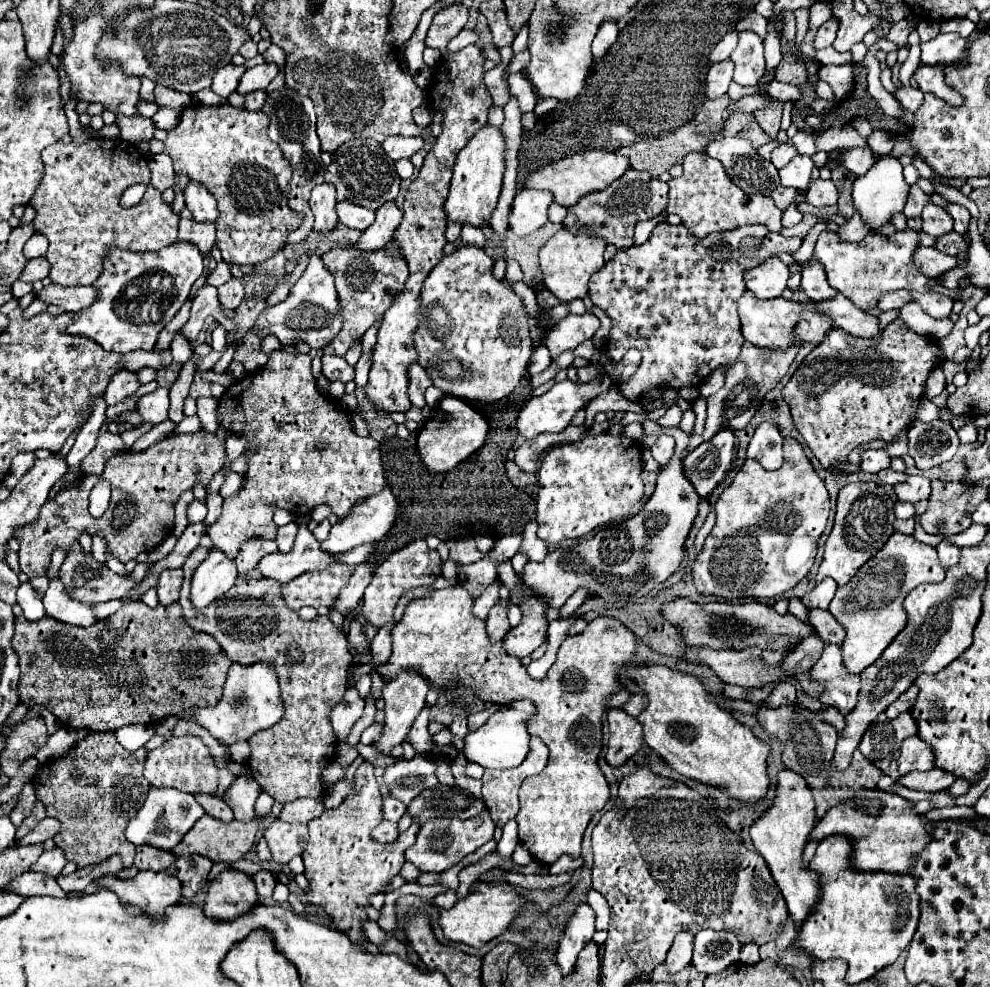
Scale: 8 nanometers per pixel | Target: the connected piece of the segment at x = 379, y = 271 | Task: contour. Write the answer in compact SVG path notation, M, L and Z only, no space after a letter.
M351 243L333 247L331 251L327 251L323 255L323 263L327 265L327 269L331 269L331 273L335 277L339 305L341 305L343 317L345 317L343 329L331 341L331 345L327 345L327 349L323 349L323 353L327 353L327 355L345 355L347 349L357 339L361 339L361 335L377 319L383 317L385 309L391 305L391 297L399 289L403 289L405 279L409 275L409 269L407 269L405 259L401 259L401 255L389 255L385 249L363 251L363 249L357 249Z

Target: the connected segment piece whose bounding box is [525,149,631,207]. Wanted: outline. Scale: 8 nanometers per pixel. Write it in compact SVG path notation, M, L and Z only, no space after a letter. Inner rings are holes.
M591 149L583 153L575 153L569 157L563 157L559 161L553 161L551 165L531 173L525 179L527 189L547 189L555 195L555 201L563 207L573 207L581 197L593 191L603 191L607 189L615 179L619 179L627 169L629 169L627 157L613 153L613 151L603 151L603 149Z

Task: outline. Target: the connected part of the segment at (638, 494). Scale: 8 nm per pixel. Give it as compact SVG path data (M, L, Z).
M603 431L549 449L537 473L539 539L553 545L563 539L583 537L599 525L629 519L631 509L643 501L645 485L641 475L641 445L623 433L611 435Z

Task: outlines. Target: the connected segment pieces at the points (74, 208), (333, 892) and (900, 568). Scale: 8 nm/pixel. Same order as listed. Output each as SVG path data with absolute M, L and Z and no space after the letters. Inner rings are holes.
M93 137L87 143L63 143L57 141L43 151L45 173L35 189L29 205L35 207L33 229L35 233L49 239L49 255L47 261L51 265L49 277L51 283L61 287L79 287L91 285L101 273L101 259L109 245L117 245L129 251L159 251L177 241L177 225L179 215L173 213L171 205L163 201L161 191L151 187L151 169L147 159L139 153L133 143L125 143L123 139L105 139ZM143 183L147 187L143 199L133 207L121 207L119 199L129 185Z
M363 763L355 773L357 795L347 797L339 807L325 809L321 817L309 821L309 843L303 851L305 877L309 889L303 893L305 903L323 909L331 919L335 929L347 933L353 945L361 951L367 949L363 923L369 919L367 909L371 907L369 897L377 893L387 893L387 885L403 867L403 851L407 851L419 833L421 823L413 821L411 829L403 831L397 841L383 845L373 839L371 831L382 820L382 798L373 775L373 765Z
M893 533L889 541L883 545L883 549L855 573L855 577L847 583L841 585L829 603L829 613L843 625L845 629L845 639L841 645L843 651L843 665L847 673L861 673L865 667L875 663L879 655L885 651L885 647L897 637L897 633L905 627L907 615L903 611L903 599L911 589L915 589L921 583L939 583L945 579L945 569L939 565L937 551L931 545L925 545L917 541L913 535L903 535L903 533Z

